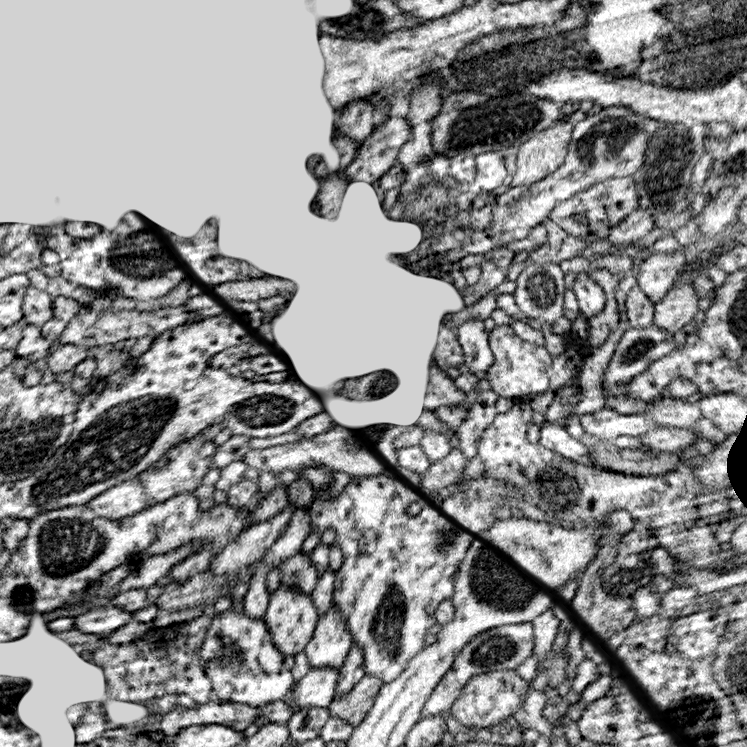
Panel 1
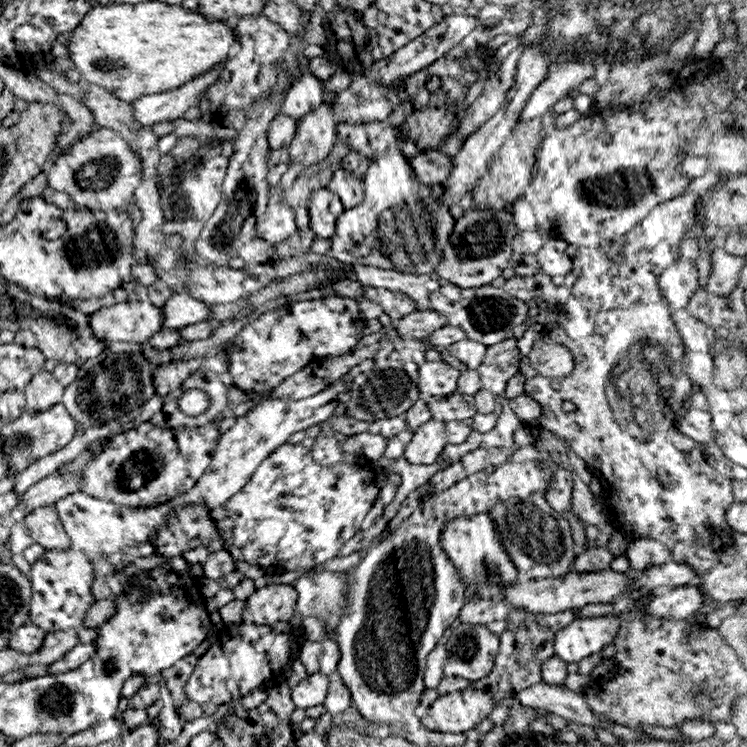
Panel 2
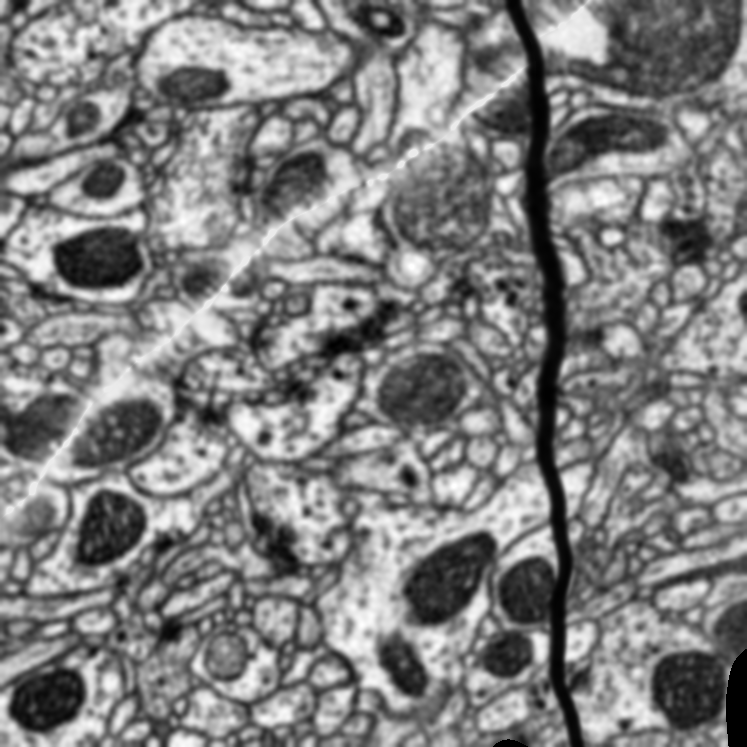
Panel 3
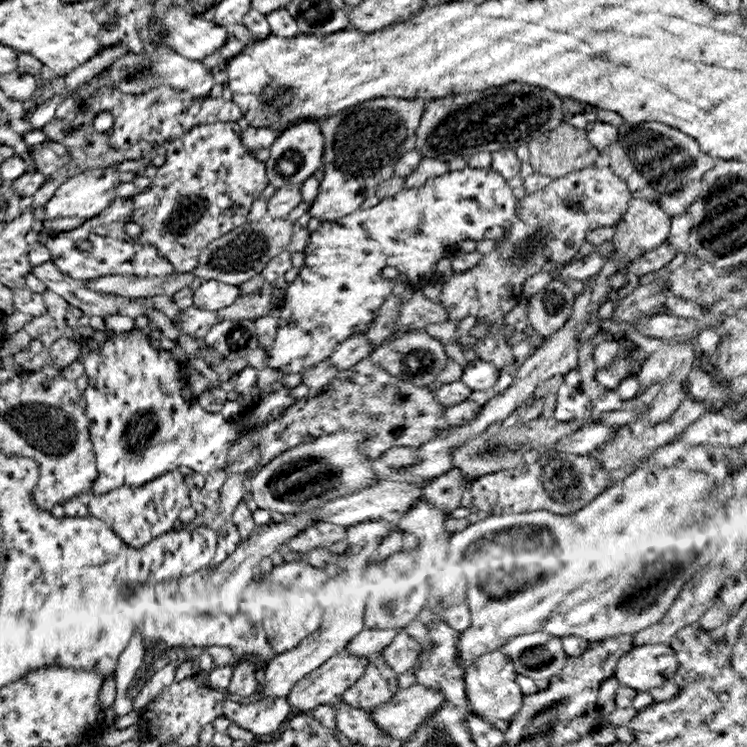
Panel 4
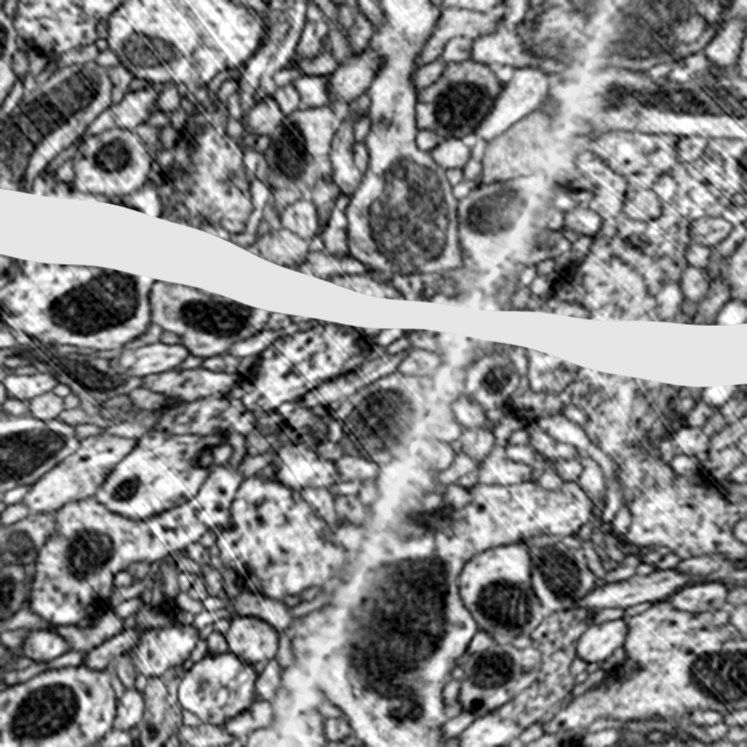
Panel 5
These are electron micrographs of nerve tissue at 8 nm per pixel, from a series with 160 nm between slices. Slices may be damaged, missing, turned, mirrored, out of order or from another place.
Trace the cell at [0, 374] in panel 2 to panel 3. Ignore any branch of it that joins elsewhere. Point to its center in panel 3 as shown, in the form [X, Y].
[76, 328]

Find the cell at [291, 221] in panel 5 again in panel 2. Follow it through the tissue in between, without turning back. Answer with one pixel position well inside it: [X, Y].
[277, 223]

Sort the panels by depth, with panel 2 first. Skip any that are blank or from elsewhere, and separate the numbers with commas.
2, 5, 3, 1, 4

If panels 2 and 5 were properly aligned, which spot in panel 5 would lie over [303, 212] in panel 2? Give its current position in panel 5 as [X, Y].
[309, 204]

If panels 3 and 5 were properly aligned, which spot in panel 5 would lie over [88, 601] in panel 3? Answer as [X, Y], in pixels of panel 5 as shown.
[71, 626]

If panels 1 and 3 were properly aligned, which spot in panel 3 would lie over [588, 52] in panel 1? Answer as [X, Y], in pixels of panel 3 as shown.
[565, 55]

